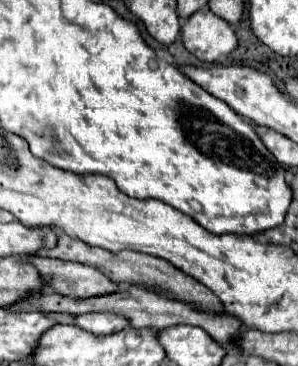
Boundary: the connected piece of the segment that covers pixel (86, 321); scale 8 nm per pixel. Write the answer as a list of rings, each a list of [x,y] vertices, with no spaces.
[[[93,312],[93,314],[79,314],[75,316],[75,326],[83,328],[95,336],[107,336],[107,334],[115,334],[123,328],[127,328],[127,320],[123,316],[117,314],[109,314],[109,312]]]

